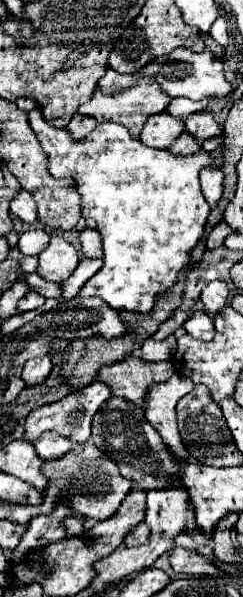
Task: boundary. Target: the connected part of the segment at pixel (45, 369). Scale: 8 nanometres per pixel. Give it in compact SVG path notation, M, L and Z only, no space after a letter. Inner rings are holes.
M45 356L45 358L31 358L25 368L23 368L23 382L27 386L37 386L37 384L43 384L47 380L47 376L51 374L51 358Z

